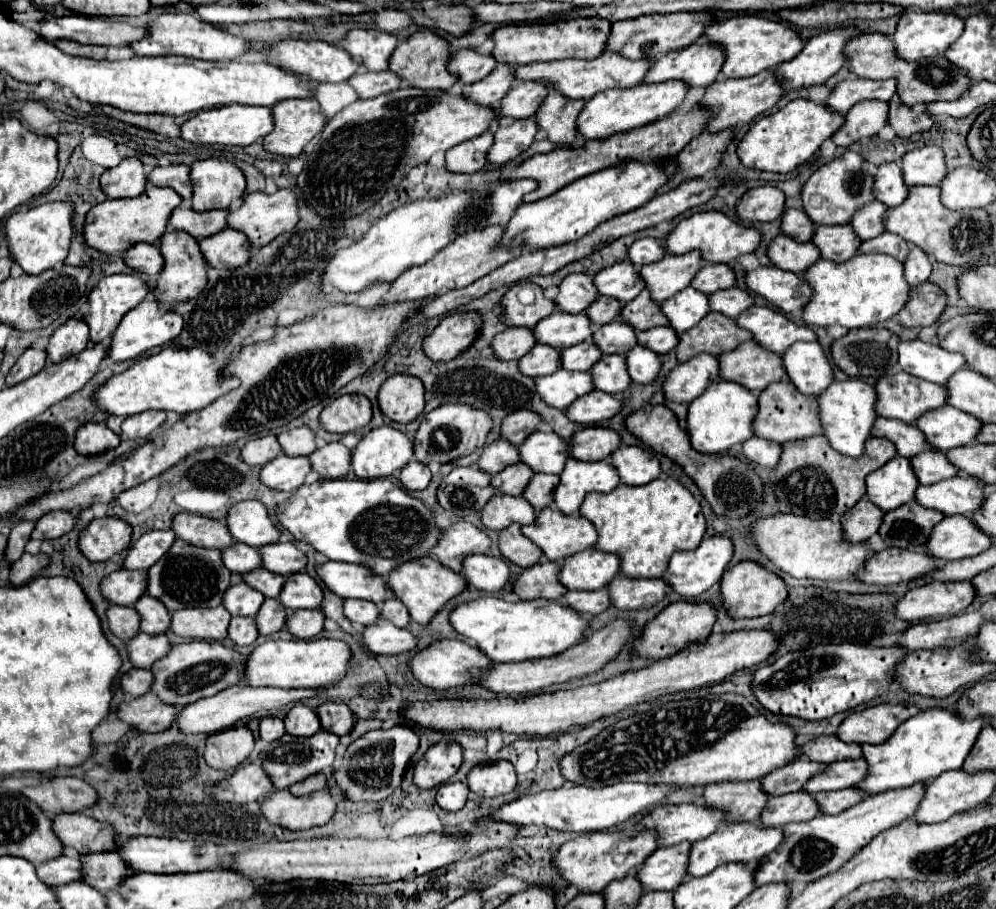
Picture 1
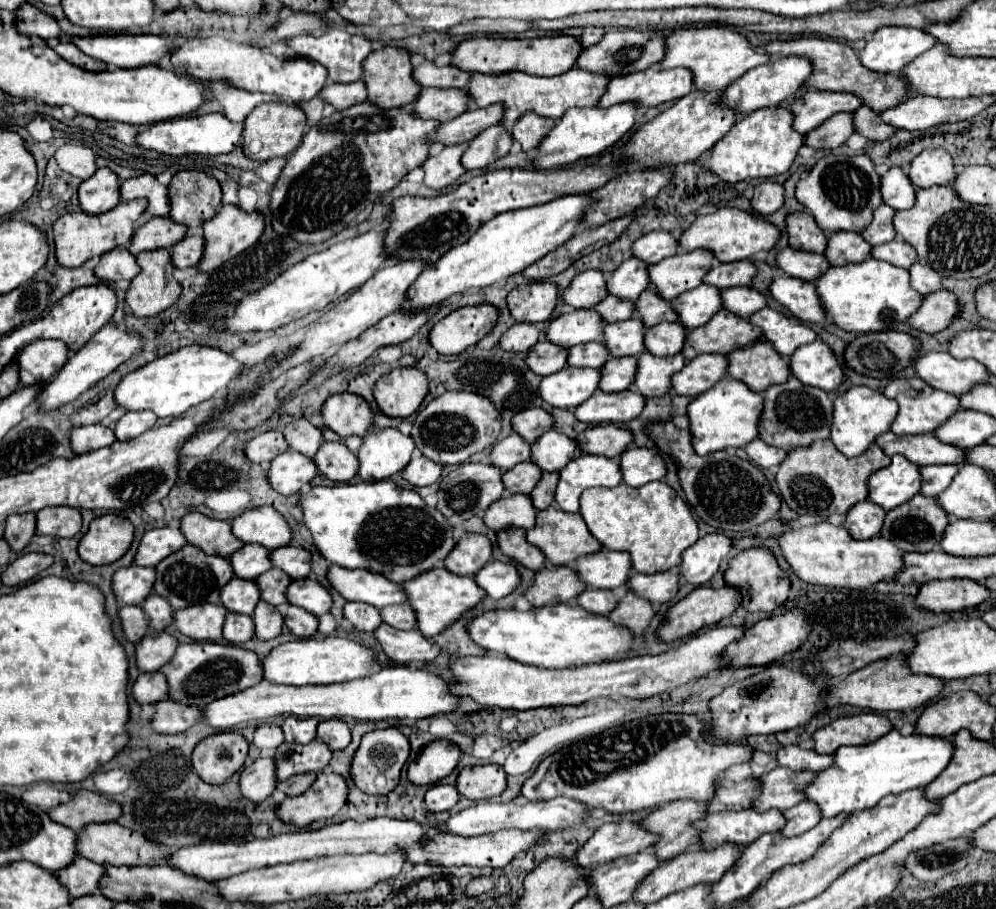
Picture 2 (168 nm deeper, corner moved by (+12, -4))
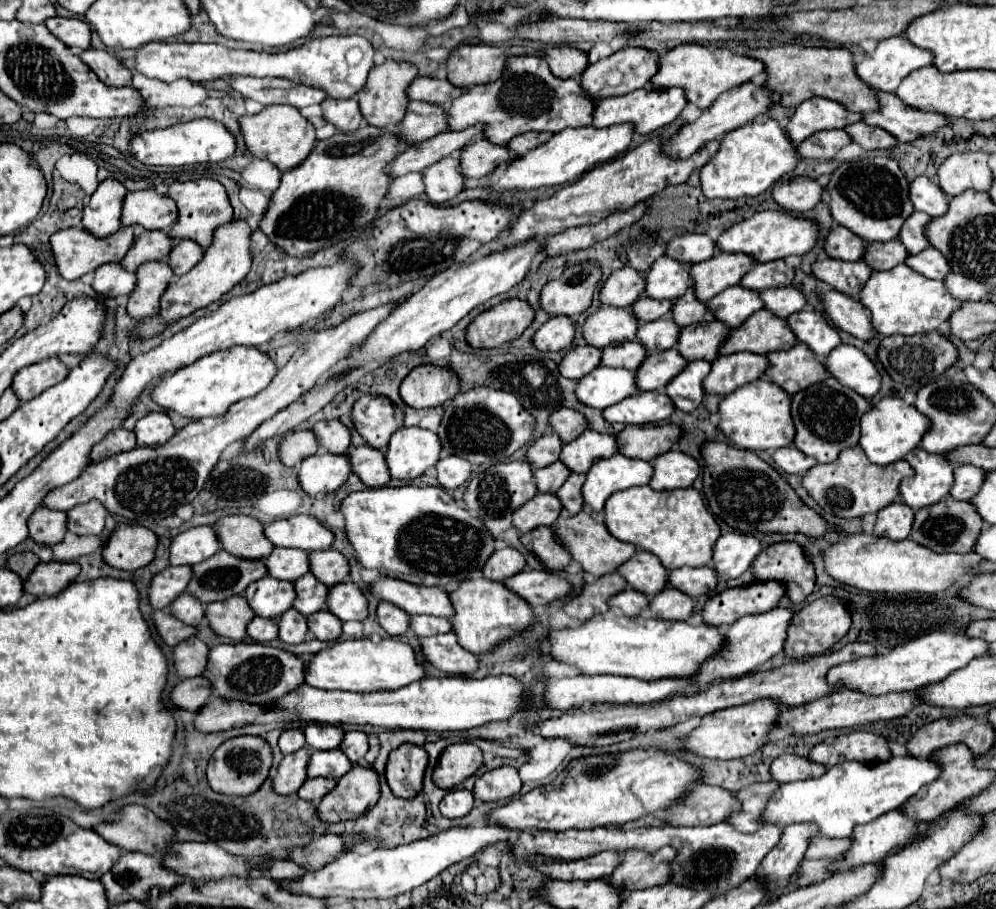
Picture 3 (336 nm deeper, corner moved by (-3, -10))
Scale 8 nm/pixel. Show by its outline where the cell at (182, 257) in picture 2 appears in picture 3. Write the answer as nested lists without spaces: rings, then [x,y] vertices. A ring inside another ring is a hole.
[[[178,241],[170,253],[170,267],[174,271],[174,275],[184,275],[188,273],[192,267],[196,267],[204,257],[204,249],[198,243],[192,241]]]

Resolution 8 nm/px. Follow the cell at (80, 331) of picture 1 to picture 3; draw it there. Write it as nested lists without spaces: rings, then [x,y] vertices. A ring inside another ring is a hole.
[[[56,357],[44,359],[40,363],[34,363],[34,365],[28,365],[28,367],[20,369],[14,375],[12,389],[16,391],[20,401],[30,401],[36,395],[40,395],[44,389],[64,381],[68,371],[70,369],[62,361],[58,361]]]

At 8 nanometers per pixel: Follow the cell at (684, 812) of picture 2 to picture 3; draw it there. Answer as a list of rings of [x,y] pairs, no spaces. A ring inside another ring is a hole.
[[[660,847],[656,853],[628,849],[622,855],[622,863],[610,875],[610,883],[628,891],[644,889],[652,885],[664,885],[670,881],[670,861],[676,857],[674,847]]]

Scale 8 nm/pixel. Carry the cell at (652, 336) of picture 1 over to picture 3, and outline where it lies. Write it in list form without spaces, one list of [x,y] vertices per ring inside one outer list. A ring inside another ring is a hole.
[[[720,321],[690,325],[680,331],[676,349],[680,351],[680,355],[684,355],[686,361],[694,361],[694,359],[714,361],[718,355],[718,347],[728,333],[730,329]]]

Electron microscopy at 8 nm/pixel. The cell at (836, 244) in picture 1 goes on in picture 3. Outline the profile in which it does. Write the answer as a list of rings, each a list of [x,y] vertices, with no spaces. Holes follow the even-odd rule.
[[[894,239],[888,243],[868,243],[862,259],[876,271],[888,271],[904,263],[906,257],[908,257],[906,249]]]

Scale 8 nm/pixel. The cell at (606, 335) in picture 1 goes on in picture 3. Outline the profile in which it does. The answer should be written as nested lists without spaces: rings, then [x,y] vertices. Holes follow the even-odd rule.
[[[662,317],[658,321],[640,323],[636,331],[636,339],[644,345],[646,355],[652,355],[656,351],[660,353],[674,347],[678,333],[680,333],[680,327],[672,321],[672,317]]]

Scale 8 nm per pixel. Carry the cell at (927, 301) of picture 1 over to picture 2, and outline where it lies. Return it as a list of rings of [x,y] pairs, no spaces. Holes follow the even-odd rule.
[[[941,289],[937,293],[925,295],[921,309],[909,319],[909,325],[923,333],[933,335],[933,333],[947,329],[959,313],[961,313],[959,299],[951,291]]]

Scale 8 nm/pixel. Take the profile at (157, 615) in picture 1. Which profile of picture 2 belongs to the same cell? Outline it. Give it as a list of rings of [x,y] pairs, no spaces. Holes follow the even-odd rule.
[[[151,593],[145,603],[143,603],[143,611],[149,617],[149,627],[153,631],[163,631],[169,623],[173,623],[173,615],[175,611],[171,609],[169,601],[159,597],[157,593]]]

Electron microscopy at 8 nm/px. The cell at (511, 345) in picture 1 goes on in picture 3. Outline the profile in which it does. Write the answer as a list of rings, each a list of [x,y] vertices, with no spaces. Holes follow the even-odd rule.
[[[552,317],[532,337],[538,351],[562,351],[572,343],[574,321],[570,317]]]

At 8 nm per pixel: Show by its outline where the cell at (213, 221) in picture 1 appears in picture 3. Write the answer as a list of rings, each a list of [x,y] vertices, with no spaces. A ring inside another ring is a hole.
[[[140,231],[136,243],[130,247],[128,255],[124,257],[122,265],[128,271],[136,271],[146,261],[160,261],[166,259],[172,251],[174,241],[164,231]]]

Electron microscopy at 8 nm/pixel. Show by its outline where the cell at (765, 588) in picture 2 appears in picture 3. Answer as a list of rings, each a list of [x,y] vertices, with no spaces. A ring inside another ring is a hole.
[[[782,541],[762,549],[752,563],[752,573],[756,581],[782,583],[794,605],[800,605],[814,589],[814,567],[798,543]]]

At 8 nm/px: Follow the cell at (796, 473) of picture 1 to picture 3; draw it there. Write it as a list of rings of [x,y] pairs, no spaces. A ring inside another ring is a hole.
[[[856,445],[844,449],[834,463],[814,465],[802,479],[808,495],[824,509],[828,515],[836,517],[862,517],[866,513],[878,513],[882,507],[898,499],[898,485],[904,477],[910,477],[914,471],[908,461],[896,461],[890,465],[874,465],[868,461],[864,451]]]

